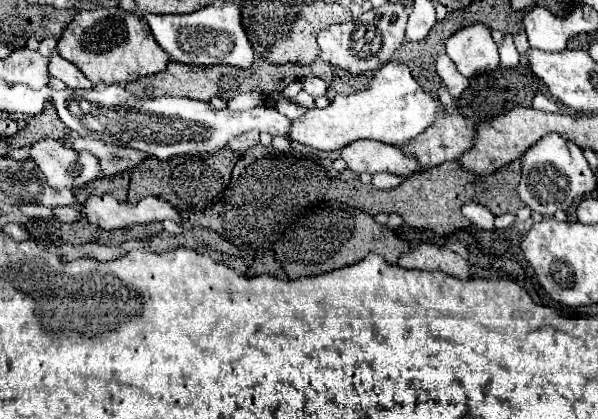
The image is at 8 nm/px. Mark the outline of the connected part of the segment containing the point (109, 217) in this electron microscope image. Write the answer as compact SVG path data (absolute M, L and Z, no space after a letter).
M110 194L92 196L90 200L86 200L86 204L82 204L82 210L88 222L104 230L118 230L134 224L150 224L164 220L174 220L176 224L182 224L180 212L172 208L166 200L156 196L146 196L136 204L118 202Z

